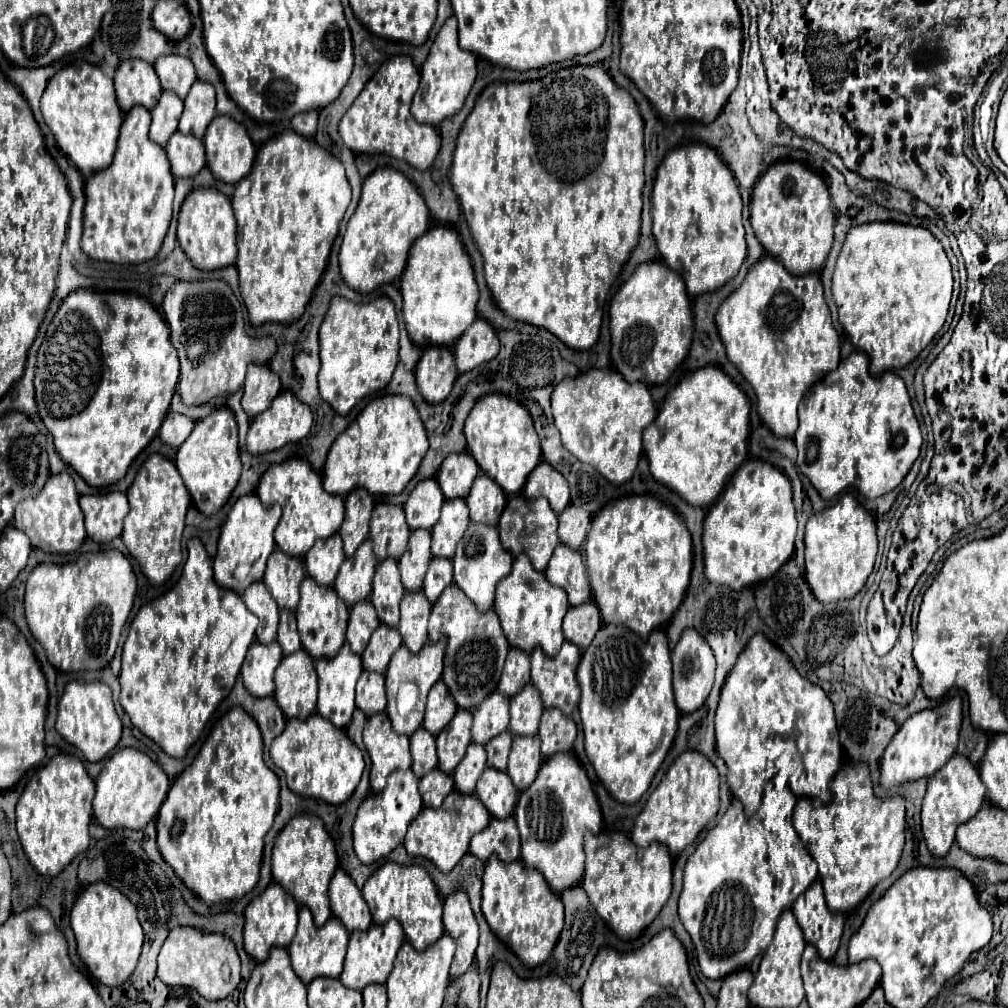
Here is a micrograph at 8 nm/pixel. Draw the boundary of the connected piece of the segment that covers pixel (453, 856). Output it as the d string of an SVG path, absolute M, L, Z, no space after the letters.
M452 791L446 795L444 803L440 809L424 807L416 821L408 827L408 833L404 837L404 847L408 855L412 857L424 857L430 859L442 873L448 873L454 869L454 865L462 859L462 855L468 853L468 843L470 839L484 831L490 823L490 813L476 801L476 795L464 795L460 791Z

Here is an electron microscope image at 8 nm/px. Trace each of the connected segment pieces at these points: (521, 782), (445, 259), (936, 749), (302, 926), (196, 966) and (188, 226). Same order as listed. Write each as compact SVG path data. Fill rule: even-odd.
M514 737L506 773L510 775L510 779L518 791L528 789L528 785L536 779L542 761L544 759L540 753L538 737Z
M436 225L430 227L416 245L412 245L408 265L400 279L400 293L404 299L402 315L406 331L416 345L450 347L460 339L460 333L464 333L464 329L468 329L468 325L478 317L478 285L470 257L456 231Z
M960 695L944 701L942 705L934 709L926 709L908 717L904 725L898 729L898 733L892 737L892 741L888 743L882 755L880 785L884 789L892 789L908 781L932 777L954 755L956 745L958 745L960 725L962 725L962 697Z
M300 907L300 921L298 921L298 931L296 937L292 939L288 953L292 959L292 967L294 973L302 979L304 985L308 985L310 981L314 981L316 977L338 977L342 973L342 965L344 965L344 953L346 953L346 945L348 945L348 931L344 929L344 925L340 925L340 921L334 921L334 917L330 917L326 921L326 925L316 927L312 921L312 913L308 907Z
M172 929L158 955L158 977L168 987L190 987L208 1001L220 1001L240 985L240 957L234 943L224 935L200 933L198 929Z
M196 189L192 191L180 209L178 217L178 241L190 263L200 271L216 271L236 263L236 219L230 199L218 189Z

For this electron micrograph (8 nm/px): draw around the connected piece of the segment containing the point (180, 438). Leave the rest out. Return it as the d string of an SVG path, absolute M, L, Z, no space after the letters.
M170 411L170 413L166 415L162 427L160 427L158 437L160 437L166 445L170 445L170 447L180 447L180 445L188 439L188 435L192 433L192 427L194 427L194 421L192 421L192 419L184 417L184 415L180 415L180 413L172 413L172 411Z

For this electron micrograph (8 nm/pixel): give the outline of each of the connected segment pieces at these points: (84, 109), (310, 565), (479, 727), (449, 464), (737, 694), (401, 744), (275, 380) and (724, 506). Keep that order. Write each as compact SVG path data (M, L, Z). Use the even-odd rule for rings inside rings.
M76 63L56 73L48 81L48 87L42 95L42 115L62 153L84 177L90 177L112 163L122 125L122 111L116 103L114 83L102 73L100 67Z
M332 535L328 539L318 539L314 547L306 553L306 571L308 575L324 587L332 587L338 569L344 561L344 545L340 535Z
M494 691L488 695L488 701L482 701L474 709L474 725L472 725L472 741L484 745L492 737L500 735L508 729L508 703L510 697L506 697L500 691Z
M452 453L444 459L436 481L446 499L464 499L470 493L470 487L478 475L478 465L472 461L470 453Z
M756 633L752 641L744 647L744 653L740 653L732 673L728 675L722 693L720 703L716 709L716 751L724 759L728 767L728 785L736 799L742 801L744 813L750 817L762 799L764 785L768 779L776 775L774 761L782 755L790 755L790 777L788 785L796 797L808 797L816 799L820 803L832 801L830 781L838 773L842 765L842 745L838 737L838 725L832 701L822 691L822 687L810 683L804 679L792 661L786 657L786 653L772 645L762 633Z
M378 713L372 715L366 725L364 725L364 745L366 751L370 755L372 761L372 769L370 769L370 791L372 793L380 793L386 785L386 779L392 771L396 769L410 769L412 767L412 755L410 755L410 737L408 735L398 735L394 733L390 719L386 713Z
M248 365L248 373L244 381L244 395L242 395L242 407L248 417L256 417L264 409L268 409L272 399L278 393L280 393L280 377L268 365Z
M746 461L720 501L708 509L702 541L704 573L712 583L744 589L772 577L792 557L796 541L796 511L788 477L766 461Z

